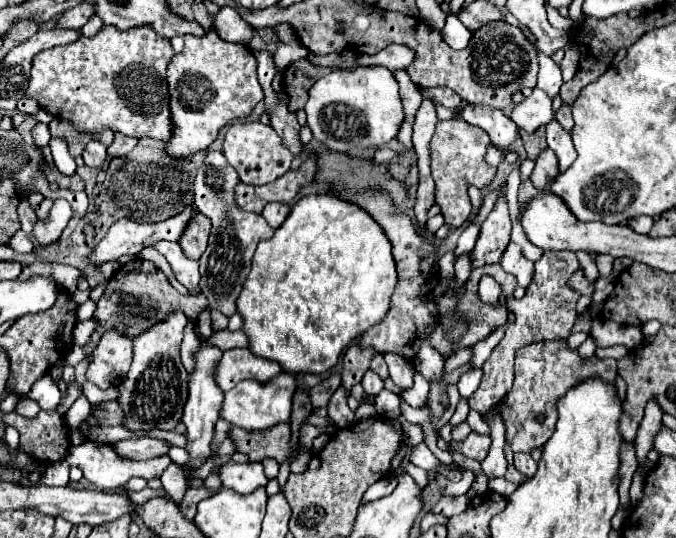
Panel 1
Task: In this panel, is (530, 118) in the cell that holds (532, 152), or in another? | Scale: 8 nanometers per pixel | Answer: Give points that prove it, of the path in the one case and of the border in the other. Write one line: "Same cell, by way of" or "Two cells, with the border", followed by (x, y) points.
Two cells, with the border (519, 130), (527, 132), (536, 132), (537, 128), (540, 128), (541, 126), (546, 127)

